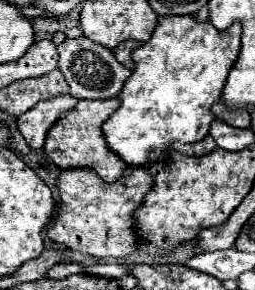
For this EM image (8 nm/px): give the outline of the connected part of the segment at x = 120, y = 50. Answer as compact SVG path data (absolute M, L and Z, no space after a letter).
M125 40L123 44L119 44L115 50L113 50L113 54L115 54L115 58L125 66L125 68L133 68L133 60L131 60L131 52L135 50L135 48L139 48L141 46L141 42L137 42L137 40Z

